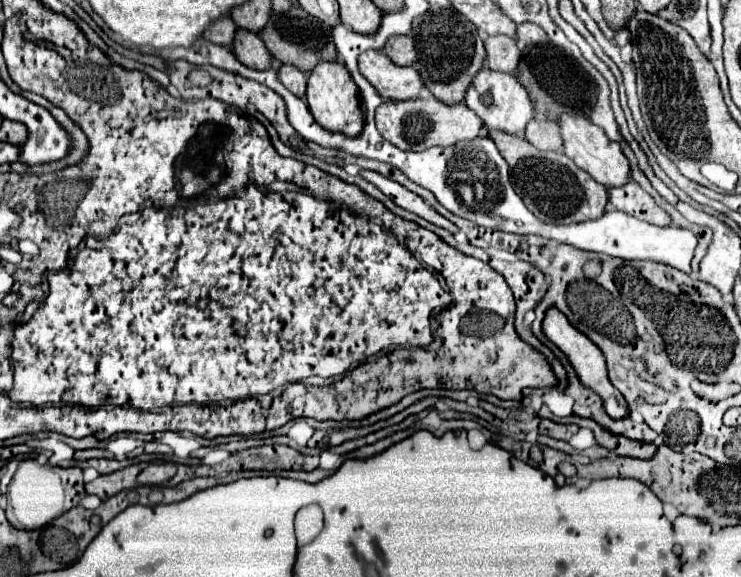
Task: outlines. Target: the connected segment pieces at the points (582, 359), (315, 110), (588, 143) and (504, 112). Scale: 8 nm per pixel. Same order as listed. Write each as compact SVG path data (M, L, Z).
M557 308L547 310L547 316L545 316L545 320L543 320L543 332L547 334L547 338L549 338L555 346L559 346L561 352L567 354L567 358L569 358L569 362L573 364L575 372L579 374L583 386L595 390L595 392L603 398L603 404L605 404L607 414L609 414L613 420L625 418L625 416L629 414L627 402L625 402L625 398L621 396L621 392L609 382L609 378L607 378L607 366L605 366L605 360L603 360L603 354L599 352L599 348L597 348L591 340L587 340L587 336L583 336L579 330L575 330L575 328L567 322L567 318L565 318Z
M319 62L307 78L307 94L305 94L307 106L325 130L331 132L343 132L347 136L357 136L363 130L363 112L359 104L359 94L355 88L355 82L351 80L347 68L341 62Z
M563 114L557 120L559 128L561 128L561 138L563 138L563 152L585 172L589 172L599 184L603 184L605 188L613 188L613 186L623 186L629 180L629 162L623 156L621 148L617 142L609 140L607 134L595 126L587 116L583 114Z
M481 68L477 76L473 78L471 86L465 92L465 104L483 120L483 124L489 130L503 130L509 134L521 134L525 132L525 126L531 118L535 118L533 104L527 96L527 90L519 84L519 80L513 74L495 72L489 68Z

